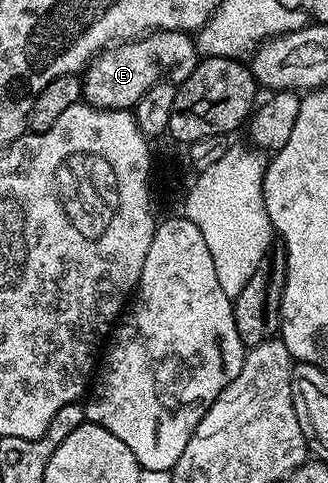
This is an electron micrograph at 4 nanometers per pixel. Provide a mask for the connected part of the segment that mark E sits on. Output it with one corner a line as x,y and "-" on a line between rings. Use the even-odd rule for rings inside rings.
155,29
145,36
111,45
97,55
98,91
92,98
93,105
100,110
130,110
157,82
167,78
179,84
192,75
200,61
195,39
180,30
-
118,45
118,46
116,46

